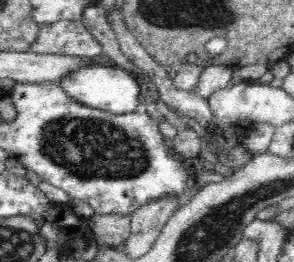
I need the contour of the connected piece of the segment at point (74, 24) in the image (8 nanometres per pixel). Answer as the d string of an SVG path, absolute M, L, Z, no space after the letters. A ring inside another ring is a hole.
M60 20L54 24L40 25L38 40L32 52L72 56L100 56L102 47L81 24L81 21Z

